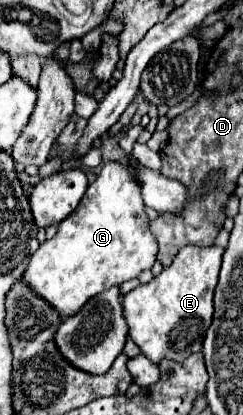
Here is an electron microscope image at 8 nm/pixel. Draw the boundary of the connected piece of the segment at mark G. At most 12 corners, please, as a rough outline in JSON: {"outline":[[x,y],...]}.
{"outline":[[107,162],[23,284],[61,318],[155,264],[139,184]]}

